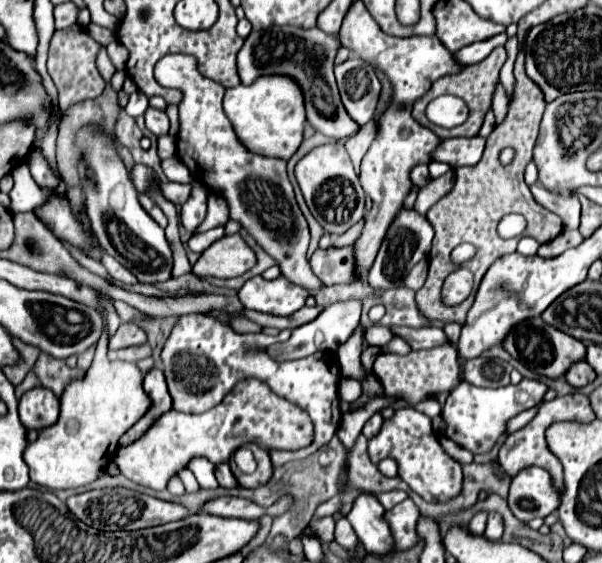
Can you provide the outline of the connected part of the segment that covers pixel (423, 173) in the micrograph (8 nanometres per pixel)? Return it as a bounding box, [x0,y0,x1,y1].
[411,165,429,185]

